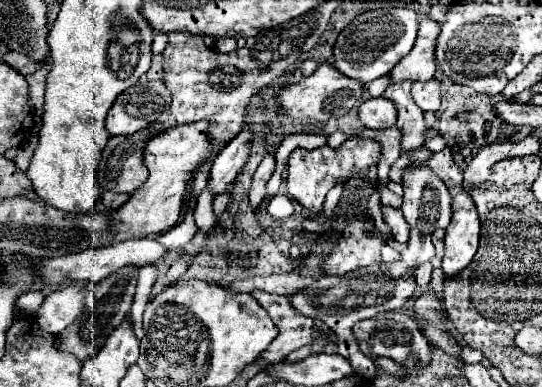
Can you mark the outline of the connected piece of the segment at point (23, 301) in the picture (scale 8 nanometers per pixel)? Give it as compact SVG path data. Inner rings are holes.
M30 290L30 292L22 294L22 298L18 298L16 308L26 312L26 314L36 314L40 304L42 304L42 300L44 300L44 294L40 290Z

